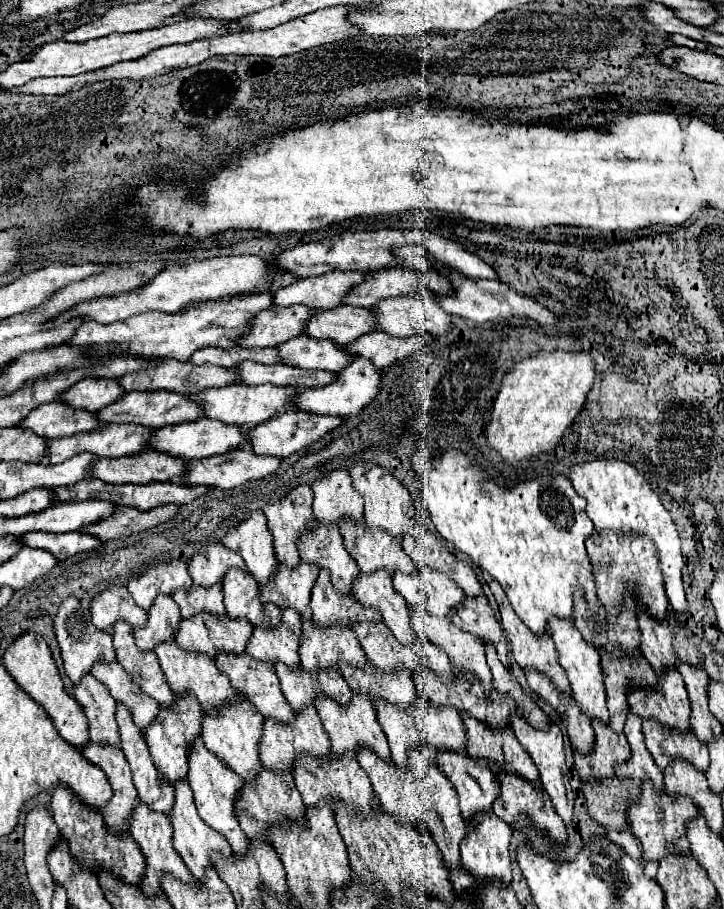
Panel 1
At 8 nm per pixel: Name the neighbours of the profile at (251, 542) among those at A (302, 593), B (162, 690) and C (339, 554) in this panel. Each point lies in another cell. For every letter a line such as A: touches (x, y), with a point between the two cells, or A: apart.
A: touches (273, 577)
B: apart
C: apart

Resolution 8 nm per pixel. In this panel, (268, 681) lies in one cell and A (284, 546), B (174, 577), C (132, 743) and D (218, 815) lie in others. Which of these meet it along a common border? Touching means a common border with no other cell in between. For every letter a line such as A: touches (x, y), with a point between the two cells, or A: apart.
A: apart
B: apart
C: apart
D: apart

